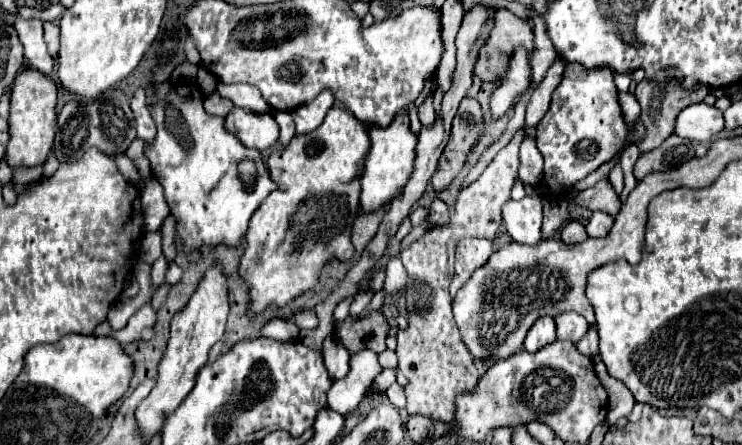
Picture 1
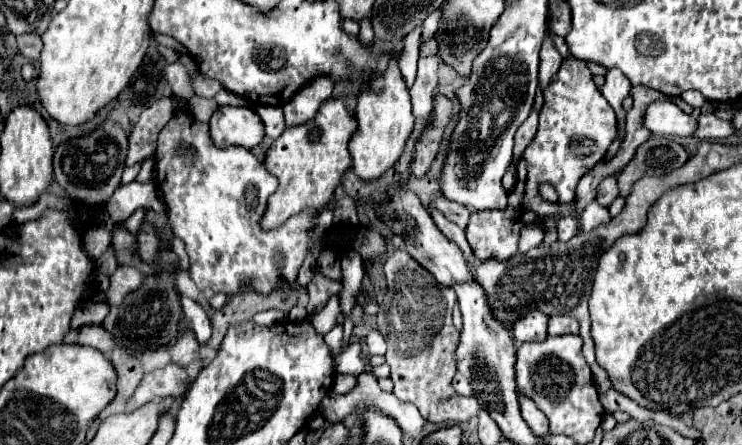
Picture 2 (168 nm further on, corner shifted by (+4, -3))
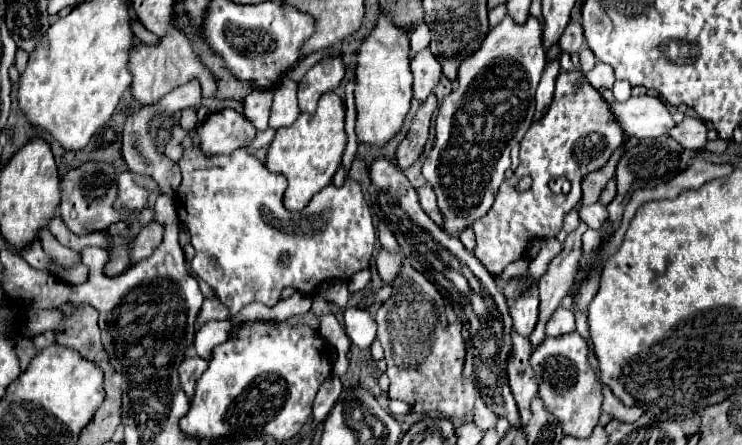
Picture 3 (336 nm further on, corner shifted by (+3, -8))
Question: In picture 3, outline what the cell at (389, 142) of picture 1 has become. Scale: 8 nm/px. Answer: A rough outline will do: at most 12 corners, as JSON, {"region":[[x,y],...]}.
{"region":[[383,10],[357,50],[357,138],[381,146],[413,96],[409,34]]}

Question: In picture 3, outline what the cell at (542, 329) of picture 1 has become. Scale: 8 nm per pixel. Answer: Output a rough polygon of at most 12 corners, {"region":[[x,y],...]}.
{"region":[[527,294],[509,304],[513,328],[529,336],[537,322],[539,296]]}

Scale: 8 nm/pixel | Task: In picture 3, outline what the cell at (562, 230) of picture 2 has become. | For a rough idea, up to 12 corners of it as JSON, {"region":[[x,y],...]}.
{"region":[[577,210],[567,212],[563,228],[557,234],[559,242],[565,242],[577,226]]}

